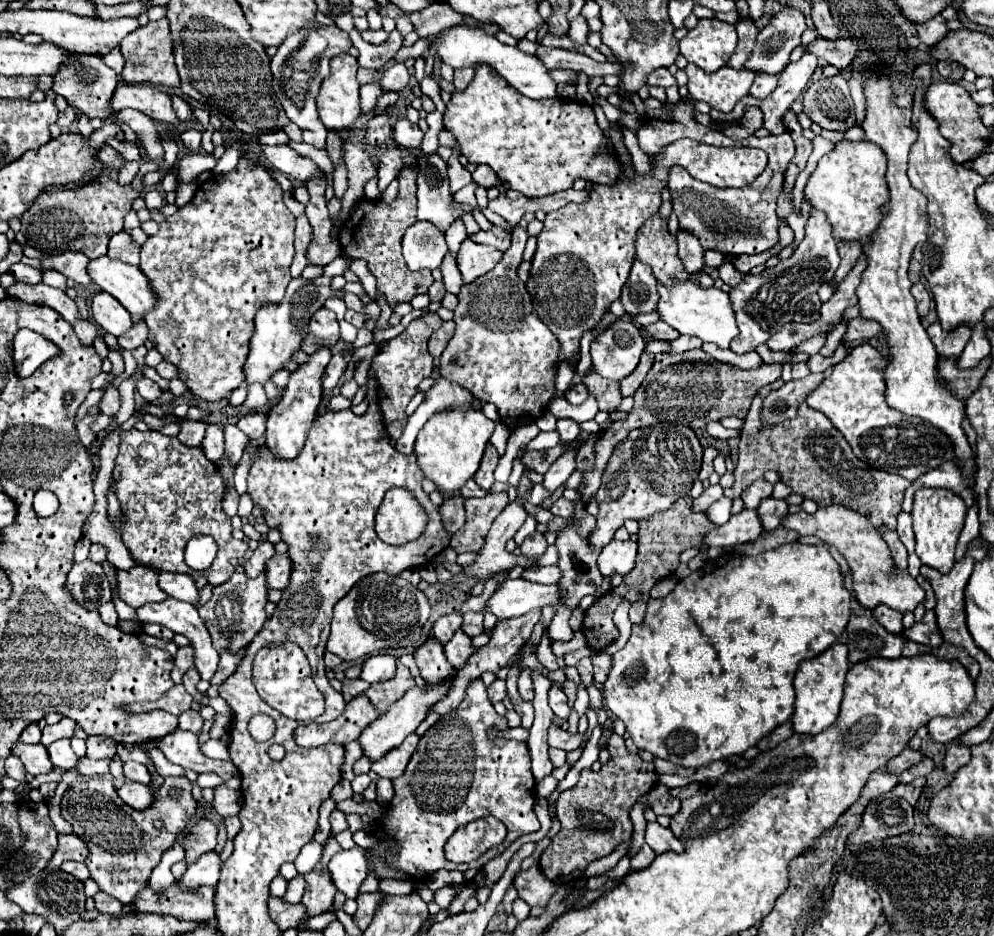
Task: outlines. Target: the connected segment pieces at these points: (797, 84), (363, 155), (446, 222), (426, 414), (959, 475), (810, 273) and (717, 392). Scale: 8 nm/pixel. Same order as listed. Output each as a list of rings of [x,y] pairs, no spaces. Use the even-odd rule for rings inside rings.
[[[806,54],[798,62],[788,62],[788,66],[780,72],[776,90],[762,100],[759,106],[764,114],[764,127],[772,134],[784,132],[780,119],[791,107],[792,102],[802,94],[816,66],[818,66],[818,58],[814,54]]]
[[[344,142],[344,162],[348,166],[348,190],[342,196],[342,210],[354,210],[364,196],[364,184],[376,174],[370,154],[354,142]]]
[[[438,154],[434,156],[422,156],[426,162],[420,162],[420,174],[418,174],[418,220],[432,222],[442,234],[460,220],[464,214],[472,214],[474,208],[468,204],[460,204],[452,198],[452,192],[448,188],[448,176],[446,176],[446,164]]]
[[[438,376],[434,380],[434,386],[426,392],[424,402],[408,418],[402,436],[396,440],[396,450],[400,450],[402,454],[412,454],[418,432],[436,412],[446,410],[446,408],[456,408],[456,406],[468,406],[470,402],[472,402],[470,390],[466,390],[458,382],[452,382],[452,380]]]
[[[946,462],[936,470],[930,470],[926,474],[922,474],[904,494],[904,504],[902,510],[910,512],[913,508],[914,492],[918,488],[950,488],[952,492],[956,492],[968,506],[974,504],[974,494],[972,494],[972,476],[966,478],[964,472],[960,470],[960,466],[956,466],[956,462]]]
[[[812,208],[806,222],[806,236],[796,252],[788,260],[776,264],[774,268],[766,268],[758,276],[746,274],[742,282],[730,290],[732,310],[736,314],[736,324],[740,330],[740,334],[730,344],[730,350],[736,354],[752,352],[772,334],[776,334],[784,324],[792,322],[796,304],[808,294],[818,292],[824,282],[832,282],[838,264],[840,256],[836,250],[836,240],[832,238],[832,226],[828,226],[826,214],[822,210]]]
[[[690,350],[682,354],[658,354],[654,366],[650,368],[638,392],[634,394],[634,408],[628,412],[624,420],[612,422],[612,426],[606,432],[602,432],[596,440],[594,468],[584,474],[584,490],[582,490],[584,506],[590,502],[592,496],[596,496],[600,488],[600,478],[606,470],[606,464],[614,446],[622,442],[630,430],[640,426],[654,426],[658,422],[686,424],[692,430],[696,430],[696,428],[704,428],[708,422],[714,422],[726,416],[746,418],[754,394],[762,386],[778,380],[780,372],[782,372],[782,364],[764,364],[764,362],[758,368],[742,370],[732,364],[718,362],[702,350]]]

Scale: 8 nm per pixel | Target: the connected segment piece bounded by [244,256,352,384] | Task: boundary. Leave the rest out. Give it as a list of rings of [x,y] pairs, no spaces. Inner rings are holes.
[[[336,258],[330,262],[330,266],[326,266],[326,274],[314,280],[306,280],[302,276],[292,278],[288,288],[286,288],[286,296],[282,302],[278,304],[270,304],[270,306],[262,306],[256,312],[256,330],[250,342],[250,354],[248,354],[248,362],[244,366],[246,372],[246,382],[260,382],[264,384],[266,380],[270,380],[270,376],[282,368],[284,362],[288,362],[292,358],[294,350],[300,350],[300,344],[308,332],[308,322],[312,318],[312,314],[316,310],[320,310],[326,302],[326,298],[330,296],[330,276],[344,276],[344,272],[350,268],[350,258]]]

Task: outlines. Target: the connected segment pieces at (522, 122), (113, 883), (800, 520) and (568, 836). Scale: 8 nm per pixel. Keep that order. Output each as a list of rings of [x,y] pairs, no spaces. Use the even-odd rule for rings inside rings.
[[[476,66],[476,74],[470,86],[462,92],[452,94],[452,100],[446,104],[444,128],[456,136],[462,154],[470,162],[488,164],[498,174],[498,178],[512,186],[512,190],[518,190],[530,198],[568,190],[572,188],[572,182],[576,178],[584,178],[594,184],[614,184],[618,178],[620,164],[612,156],[602,152],[598,156],[596,152],[606,142],[606,136],[596,124],[592,106],[564,98],[526,98],[518,90],[512,90],[512,86],[508,86],[508,82],[504,82],[504,78],[500,78],[500,74],[496,74],[496,70],[492,70],[490,66]]]
[[[106,776],[84,778],[72,784],[62,796],[62,816],[72,824],[74,834],[80,836],[90,848],[90,856],[86,860],[90,878],[100,886],[102,892],[120,900],[122,904],[132,902],[148,884],[150,872],[160,862],[162,854],[184,832],[186,822],[196,814],[196,810],[197,801],[192,798],[188,778],[166,778],[152,806],[142,812],[124,804],[118,798],[112,780]],[[174,788],[184,792],[174,798],[170,794]],[[156,820],[164,824],[160,830],[154,826]]]
[[[832,504],[826,508],[818,508],[814,514],[798,512],[798,514],[788,514],[788,518],[782,520],[784,528],[796,530],[800,536],[812,534],[818,536],[824,544],[836,546],[848,560],[848,566],[852,570],[852,580],[854,580],[854,592],[856,598],[862,606],[868,610],[874,610],[880,604],[886,604],[888,608],[894,608],[898,612],[914,612],[914,608],[924,602],[926,592],[918,586],[918,582],[908,574],[908,570],[896,570],[896,564],[892,562],[890,550],[878,530],[864,518],[862,514],[848,510],[846,506]]]
[[[612,734],[608,740],[608,752],[612,758],[606,766],[602,766],[598,772],[590,768],[582,770],[578,784],[562,792],[558,798],[556,814],[562,830],[554,836],[552,844],[540,858],[540,870],[556,884],[572,884],[584,878],[584,870],[590,862],[612,854],[620,842],[628,842],[634,830],[628,812],[636,798],[650,792],[658,782],[654,764],[644,762],[634,752],[628,752],[622,736]]]

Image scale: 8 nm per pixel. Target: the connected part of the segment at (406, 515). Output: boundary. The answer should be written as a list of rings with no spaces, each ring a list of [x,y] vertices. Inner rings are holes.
[[[390,488],[376,512],[376,534],[392,546],[416,540],[426,530],[426,524],[426,510],[404,488]]]

